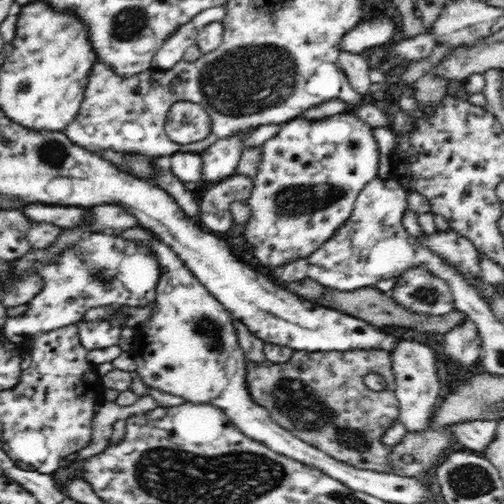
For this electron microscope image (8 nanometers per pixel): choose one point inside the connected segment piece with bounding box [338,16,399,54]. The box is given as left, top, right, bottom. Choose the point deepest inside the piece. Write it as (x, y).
(376, 32)

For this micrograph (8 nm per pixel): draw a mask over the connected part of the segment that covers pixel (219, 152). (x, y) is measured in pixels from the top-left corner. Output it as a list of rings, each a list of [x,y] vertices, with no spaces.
[[[248,128],[246,132],[217,140],[201,152],[201,179],[204,182],[219,182],[237,173],[241,150],[246,147],[243,140],[252,129]]]

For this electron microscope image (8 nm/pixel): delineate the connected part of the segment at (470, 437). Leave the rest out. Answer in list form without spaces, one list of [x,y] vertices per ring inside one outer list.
[[[476,420],[462,423],[457,429],[453,425],[451,432],[455,434],[457,431],[459,448],[478,454],[486,451],[485,447],[495,440],[497,425],[496,420]]]

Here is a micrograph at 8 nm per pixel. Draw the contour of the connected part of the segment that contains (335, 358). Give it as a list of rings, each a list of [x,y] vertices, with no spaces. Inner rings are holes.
[[[379,348],[346,352],[294,351],[285,363],[272,363],[268,359],[261,363],[247,360],[246,368],[249,396],[266,408],[275,424],[335,460],[358,469],[392,474],[389,460],[393,448],[382,443],[384,432],[399,418],[389,352]],[[370,372],[384,377],[384,390],[376,392],[366,387],[363,378]]]

